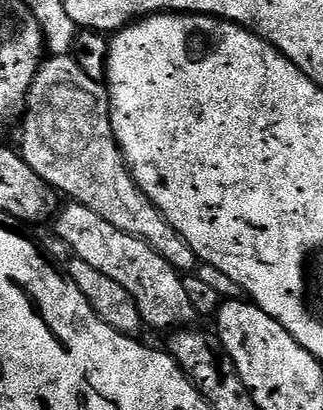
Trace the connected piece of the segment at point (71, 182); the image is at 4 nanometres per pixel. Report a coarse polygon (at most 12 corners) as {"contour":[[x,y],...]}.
{"contour":[[46,58],[19,119],[21,157],[66,200],[199,260],[133,180],[109,92]]}

